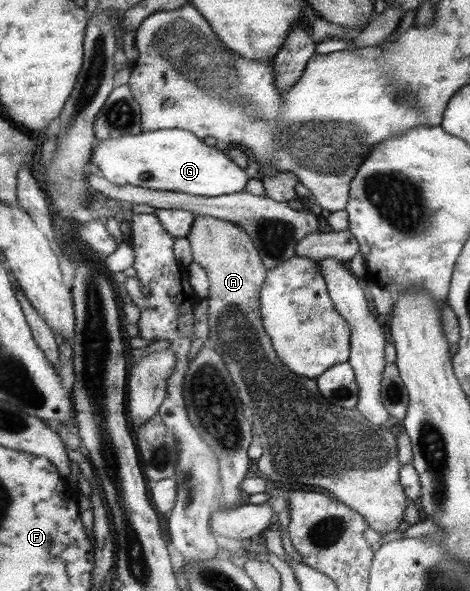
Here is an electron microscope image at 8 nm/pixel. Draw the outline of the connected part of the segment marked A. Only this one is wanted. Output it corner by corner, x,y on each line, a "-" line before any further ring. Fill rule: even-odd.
198,214
185,237
189,240
193,261
204,268
210,279
210,292
206,298
209,302
208,343
223,358
243,405
254,413
256,437
263,448
262,456
256,462
258,470
276,484
322,486
340,502
364,517
376,532
384,535
398,531
410,500
399,481
401,464
397,457
396,429
390,431
386,427
370,423
356,408
346,409
328,402
317,389
314,378
298,376
278,358
261,319
259,292
266,282
267,268
250,235
242,227
226,220

